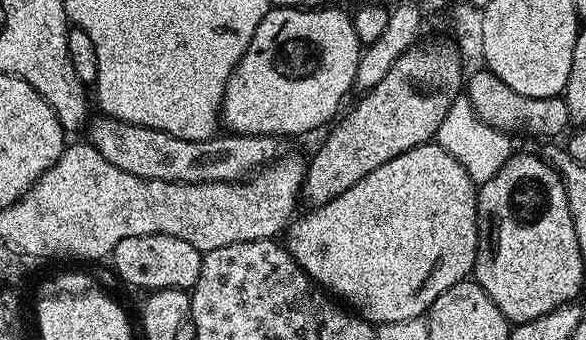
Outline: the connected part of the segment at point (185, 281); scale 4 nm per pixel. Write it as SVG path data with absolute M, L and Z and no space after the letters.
M152 233L151 235L131 235L127 239L119 239L111 254L113 269L129 285L137 289L152 291L155 289L192 290L199 279L201 270L201 252L187 239L175 239L175 235Z

